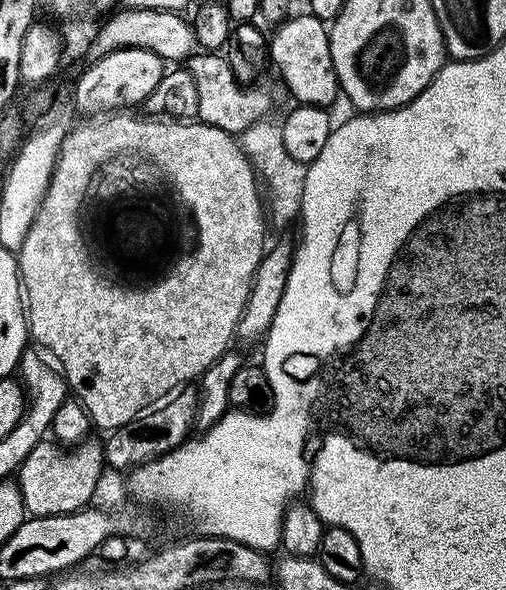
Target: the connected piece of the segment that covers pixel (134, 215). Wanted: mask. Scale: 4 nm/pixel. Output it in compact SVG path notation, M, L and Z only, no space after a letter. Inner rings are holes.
M118 110L112 114L98 114L85 119L82 119L82 124L77 124L74 128L70 127L65 134L65 140L61 143L61 153L57 155L57 164L53 167L53 177L51 182L47 186L47 194L43 198L43 202L39 206L39 210L35 214L35 222L31 222L31 230L27 230L27 238L23 238L21 247L17 252L17 271L21 274L21 287L23 289L23 299L25 301L25 310L27 313L27 319L29 322L29 334L35 341L56 363L59 365L60 371L65 377L66 384L69 385L70 393L85 407L85 413L89 415L92 427L105 428L104 430L112 430L123 426L127 422L131 422L135 417L140 416L142 412L146 411L150 406L162 400L169 392L174 392L176 388L188 385L190 382L196 381L200 377L202 372L206 372L212 364L218 360L220 356L230 347L229 339L234 339L237 323L239 318L243 314L245 309L245 303L249 297L249 291L251 290L251 282L253 281L253 275L255 270L259 266L261 257L266 251L267 243L265 244L265 224L267 225L266 217L261 217L261 208L263 212L263 196L260 192L257 193L257 186L259 190L259 180L255 175L254 167L249 161L249 157L246 156L246 149L241 146L240 143L230 133L219 130L215 126L210 124L203 124L200 122L182 122L180 120L174 120L172 118L150 118L148 115L140 114L141 116L129 116L128 111ZM177 181L177 188L181 188L181 192L185 192L185 200L189 200L189 204L193 204L193 208L197 208L197 220L201 220L201 252L197 252L197 256L193 256L193 260L185 260L185 264L181 264L181 268L177 268L177 272L173 272L173 280L165 280L165 284L161 284L161 288L153 288L153 292L117 292L117 288L109 288L109 284L101 284L101 280L97 280L97 276L93 276L93 272L97 270L97 274L105 280L145 280L145 278L153 278L153 266L155 266L154 260L157 260L159 254L155 254L161 250L161 208L159 208L159 200L165 200L167 194L167 186L171 188L173 182Z

